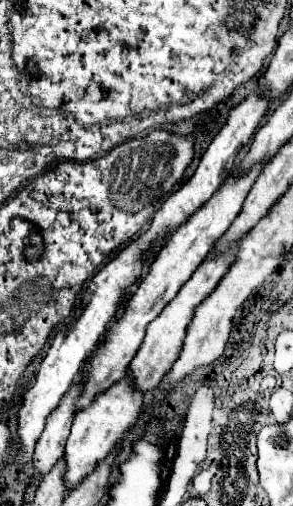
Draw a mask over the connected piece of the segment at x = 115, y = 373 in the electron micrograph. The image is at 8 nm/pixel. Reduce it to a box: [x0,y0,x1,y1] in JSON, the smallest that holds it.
[79,161,265,409]

